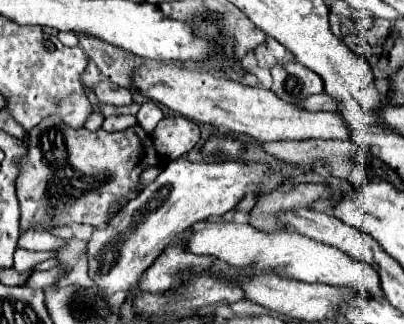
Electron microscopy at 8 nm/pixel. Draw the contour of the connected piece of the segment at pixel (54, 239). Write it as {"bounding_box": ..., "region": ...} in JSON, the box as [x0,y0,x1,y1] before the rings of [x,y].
{"bounding_box":[19,229,67,251],"region":[[[29,229],[19,237],[19,247],[31,249],[31,251],[51,251],[51,249],[61,249],[65,245],[67,245],[67,239],[39,229]]]}

